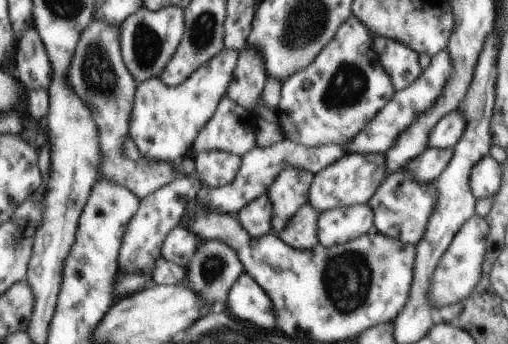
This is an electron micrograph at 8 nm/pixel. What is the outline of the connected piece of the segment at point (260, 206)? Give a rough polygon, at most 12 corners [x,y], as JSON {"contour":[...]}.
{"contour":[[268,193],[238,212],[250,236],[273,232],[273,204]]}

